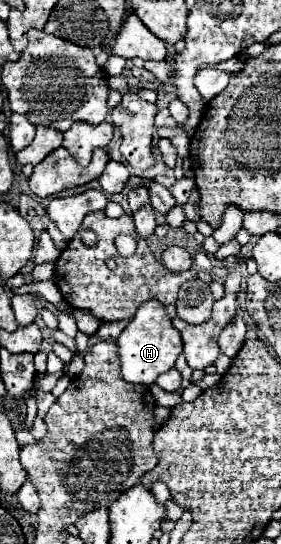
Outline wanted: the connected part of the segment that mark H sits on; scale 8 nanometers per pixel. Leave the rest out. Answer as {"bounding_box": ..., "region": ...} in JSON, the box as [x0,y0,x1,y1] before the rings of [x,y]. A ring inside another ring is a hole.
{"bounding_box":[116,299,182,385],"region":[[[148,299],[138,307],[134,319],[120,333],[116,343],[120,347],[122,377],[130,383],[142,383],[142,385],[152,385],[158,375],[174,367],[176,357],[182,353],[182,337],[178,329],[174,329],[172,319],[168,317],[164,305],[158,299]]]}

